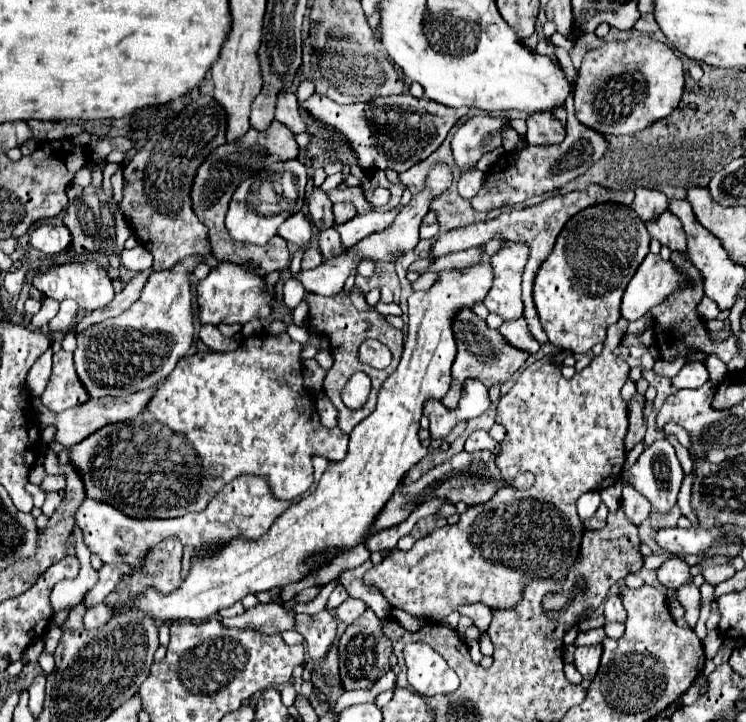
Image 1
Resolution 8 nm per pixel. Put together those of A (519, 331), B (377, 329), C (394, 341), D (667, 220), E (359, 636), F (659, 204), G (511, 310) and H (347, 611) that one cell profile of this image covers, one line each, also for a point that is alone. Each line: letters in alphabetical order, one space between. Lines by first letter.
A
B C
D
E
F
G
H

